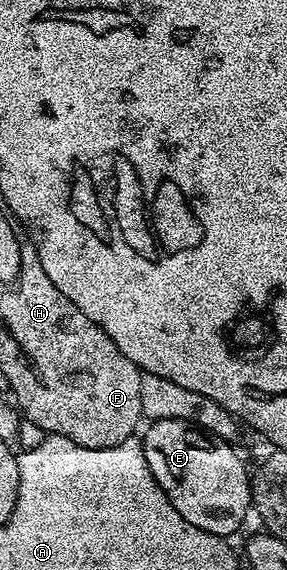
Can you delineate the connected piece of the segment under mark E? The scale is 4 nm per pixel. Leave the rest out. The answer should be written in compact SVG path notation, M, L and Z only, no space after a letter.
M153 420L146 426L147 433L141 436L145 462L149 462L149 470L169 502L173 502L173 510L185 522L193 522L197 530L231 538L253 508L249 468L247 472L242 458L231 449L234 447L184 420Z

